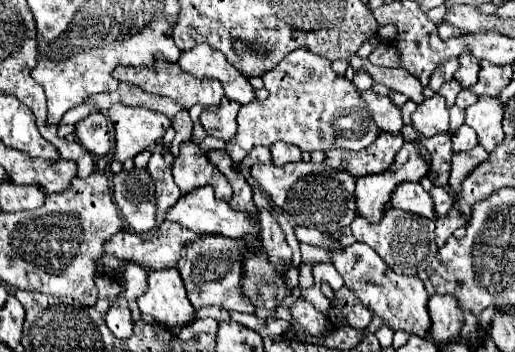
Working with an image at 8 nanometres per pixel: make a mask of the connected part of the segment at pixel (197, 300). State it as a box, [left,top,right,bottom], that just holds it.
[177,234,253,314]

